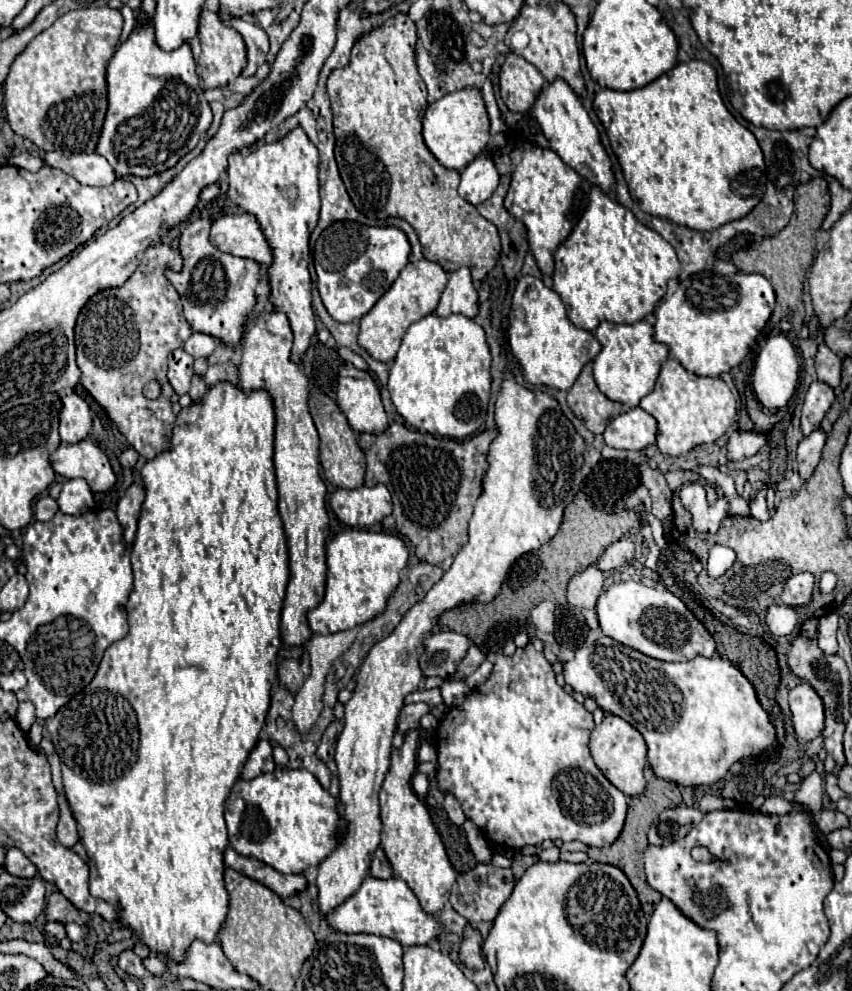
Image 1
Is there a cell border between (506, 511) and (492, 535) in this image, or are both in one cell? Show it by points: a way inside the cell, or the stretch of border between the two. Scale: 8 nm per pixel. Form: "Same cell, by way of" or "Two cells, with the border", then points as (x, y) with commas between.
Same cell, by way of (503, 524)

